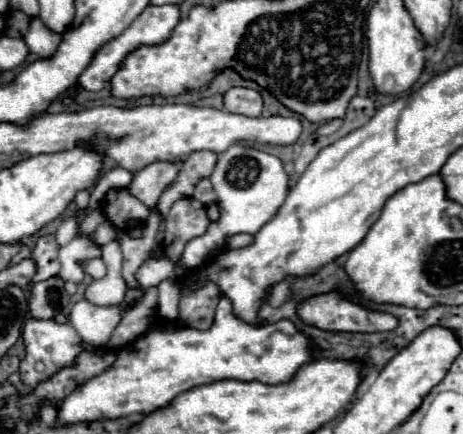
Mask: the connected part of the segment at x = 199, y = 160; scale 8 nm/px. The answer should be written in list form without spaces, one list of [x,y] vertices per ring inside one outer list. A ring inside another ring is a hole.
[[[196,151],[192,153],[184,163],[182,163],[182,171],[178,173],[176,181],[162,193],[158,209],[162,215],[166,215],[172,207],[172,203],[176,203],[176,199],[182,197],[190,197],[194,191],[194,185],[202,179],[202,177],[210,177],[212,169],[216,165],[216,153],[212,151]]]

